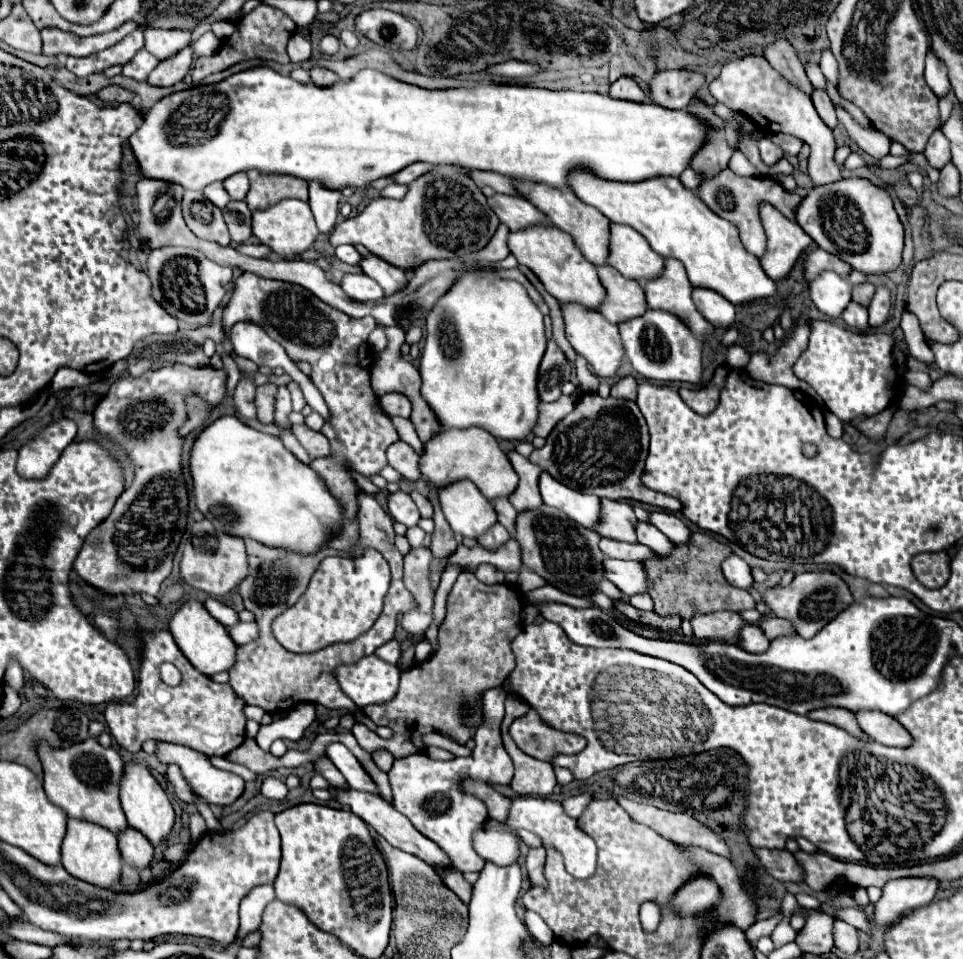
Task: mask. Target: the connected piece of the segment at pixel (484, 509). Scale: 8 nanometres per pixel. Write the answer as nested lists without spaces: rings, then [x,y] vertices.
[[[459,480],[439,490],[439,502],[447,522],[453,532],[463,538],[479,538],[493,524],[497,524],[497,514],[493,504],[477,492],[471,480]]]

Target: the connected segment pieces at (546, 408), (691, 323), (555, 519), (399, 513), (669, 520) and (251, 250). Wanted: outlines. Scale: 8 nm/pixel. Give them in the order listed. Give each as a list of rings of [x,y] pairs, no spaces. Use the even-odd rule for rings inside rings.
[[[561,396],[555,402],[541,404],[541,408],[539,408],[539,420],[537,420],[537,426],[535,426],[533,434],[541,436],[541,438],[547,438],[549,432],[555,428],[555,424],[561,418],[565,418],[569,412],[573,412],[573,408],[575,408],[575,402],[569,396]]]
[[[665,260],[665,268],[657,280],[643,284],[647,304],[653,310],[665,310],[685,322],[685,326],[693,332],[693,336],[701,338],[703,342],[713,336],[715,328],[703,320],[697,312],[691,292],[693,286],[685,276],[685,268],[677,260]]]
[[[541,506],[537,510],[527,510],[517,516],[517,536],[515,540],[521,544],[523,564],[539,574],[547,584],[559,588],[561,592],[591,598],[593,592],[599,590],[603,572],[603,552],[599,550],[601,536],[593,530],[581,528],[577,522],[569,520],[561,510],[551,506]]]
[[[395,492],[395,494],[389,494],[389,512],[391,516],[405,524],[407,528],[411,526],[417,526],[417,522],[421,520],[421,514],[417,512],[417,506],[413,504],[411,496],[405,494],[405,492]]]
[[[653,512],[651,514],[651,522],[669,536],[669,540],[673,540],[675,544],[687,544],[691,540],[691,530],[683,524],[683,520],[679,520],[673,514],[665,514],[665,512]]]
[[[237,244],[235,250],[241,252],[241,254],[247,254],[247,256],[253,256],[253,258],[265,258],[265,256],[271,252],[271,250],[269,250],[267,246],[263,246],[263,244]]]

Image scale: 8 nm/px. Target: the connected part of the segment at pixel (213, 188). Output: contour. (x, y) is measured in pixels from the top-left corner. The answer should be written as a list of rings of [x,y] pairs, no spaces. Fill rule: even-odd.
[[[207,184],[207,188],[203,188],[203,194],[205,194],[205,198],[209,198],[219,208],[225,208],[227,202],[231,200],[229,194],[225,192],[223,184]]]

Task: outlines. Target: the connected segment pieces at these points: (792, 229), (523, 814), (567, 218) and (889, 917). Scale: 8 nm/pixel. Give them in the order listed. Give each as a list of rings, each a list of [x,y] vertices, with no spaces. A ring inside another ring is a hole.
[[[761,204],[761,220],[767,234],[767,252],[761,258],[761,266],[775,282],[785,280],[801,254],[815,242],[807,232],[789,218],[785,218],[771,204]]]
[[[541,796],[513,798],[513,806],[511,806],[511,814],[507,818],[507,824],[513,830],[523,828],[523,830],[533,832],[535,836],[539,836],[543,840],[545,848],[557,848],[565,858],[565,868],[569,874],[573,874],[577,878],[589,878],[595,872],[595,864],[597,864],[595,840],[579,828],[575,818],[565,814],[563,804],[559,800],[541,798]]]
[[[517,180],[517,188],[521,188],[521,192],[525,192],[525,198],[529,198],[541,212],[545,212],[559,230],[565,230],[567,234],[573,236],[573,242],[577,244],[581,254],[591,264],[595,264],[595,266],[607,264],[609,236],[611,236],[611,220],[607,216],[601,216],[601,212],[597,212],[593,206],[587,206],[585,202],[581,202],[575,196],[575,192],[569,190],[569,188],[559,190],[559,188],[553,188],[553,186],[533,184],[533,182],[519,182],[519,180]]]
[[[897,878],[883,886],[883,896],[875,902],[875,924],[891,928],[909,910],[917,910],[933,900],[937,880],[933,878]]]

